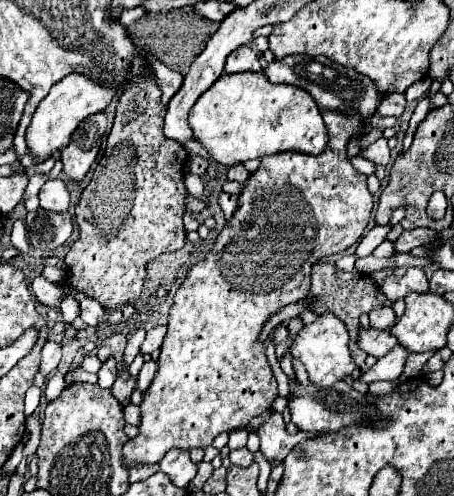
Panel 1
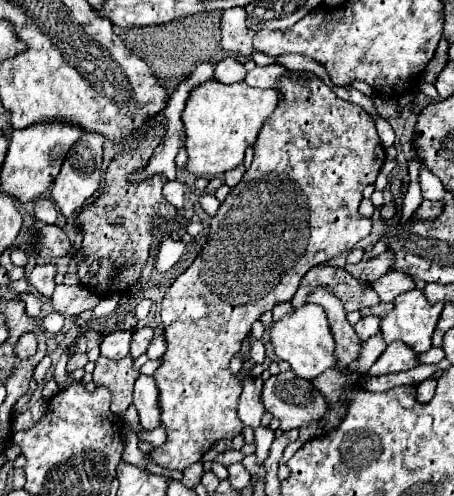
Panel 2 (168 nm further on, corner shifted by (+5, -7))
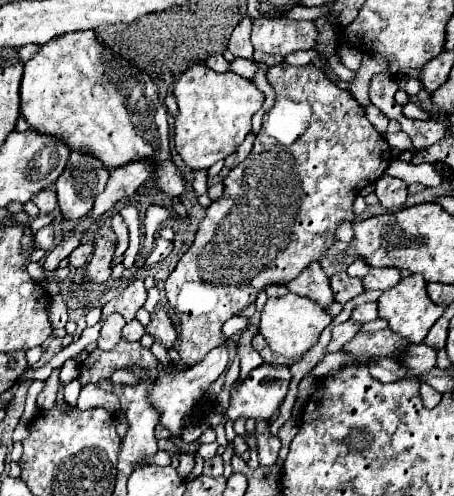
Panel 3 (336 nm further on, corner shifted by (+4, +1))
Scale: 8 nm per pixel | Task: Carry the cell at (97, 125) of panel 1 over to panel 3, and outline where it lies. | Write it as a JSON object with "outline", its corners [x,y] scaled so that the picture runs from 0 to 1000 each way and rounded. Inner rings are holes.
{"outline":[[[156,306],[143,347],[121,367],[121,387],[139,440],[170,444],[187,435],[209,399],[227,387],[240,343],[192,306]]]}

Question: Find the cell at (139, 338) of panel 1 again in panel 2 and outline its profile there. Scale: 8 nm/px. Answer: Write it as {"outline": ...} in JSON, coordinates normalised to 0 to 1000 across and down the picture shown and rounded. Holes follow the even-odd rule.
{"outline":[[[273,665],[273,669],[247,669],[238,673],[225,690],[220,690],[220,710],[242,722],[242,726],[264,726],[273,718],[282,718],[282,694],[286,694],[291,669]]]}

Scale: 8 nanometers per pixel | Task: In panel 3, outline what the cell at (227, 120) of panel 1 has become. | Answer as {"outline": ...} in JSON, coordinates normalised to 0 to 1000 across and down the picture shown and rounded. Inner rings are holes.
{"outline":[[[434,129],[434,133],[416,137],[390,161],[381,190],[390,194],[390,214],[394,214],[394,234],[385,242],[385,298],[421,343],[456,343],[474,327],[496,323],[504,310],[513,310],[553,262],[553,234],[575,218],[575,210],[584,202],[579,185],[570,185],[570,177],[557,169],[557,161],[540,161],[540,157],[522,153],[518,145],[482,149],[482,145],[469,145],[465,137],[456,137],[452,129]]]}

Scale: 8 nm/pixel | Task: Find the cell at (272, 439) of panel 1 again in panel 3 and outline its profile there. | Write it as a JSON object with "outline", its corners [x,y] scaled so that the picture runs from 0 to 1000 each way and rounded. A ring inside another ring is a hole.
{"outline":[[[562,657],[535,665],[531,681],[526,681],[526,722],[531,722],[531,754],[526,754],[526,766],[513,774],[513,782],[522,782],[522,774],[531,774],[531,766],[557,746],[557,742],[570,742],[579,734],[579,722],[570,718],[570,710],[562,710],[553,702],[553,681],[566,673]]]}

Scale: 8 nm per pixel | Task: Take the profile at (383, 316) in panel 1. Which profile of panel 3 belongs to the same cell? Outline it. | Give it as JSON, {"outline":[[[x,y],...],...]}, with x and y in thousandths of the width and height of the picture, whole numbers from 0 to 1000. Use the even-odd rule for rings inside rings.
{"outline":[[[808,609],[808,613],[795,613],[778,625],[773,633],[773,645],[786,649],[786,653],[804,653],[804,649],[822,649],[830,645],[830,613],[826,609]]]}

